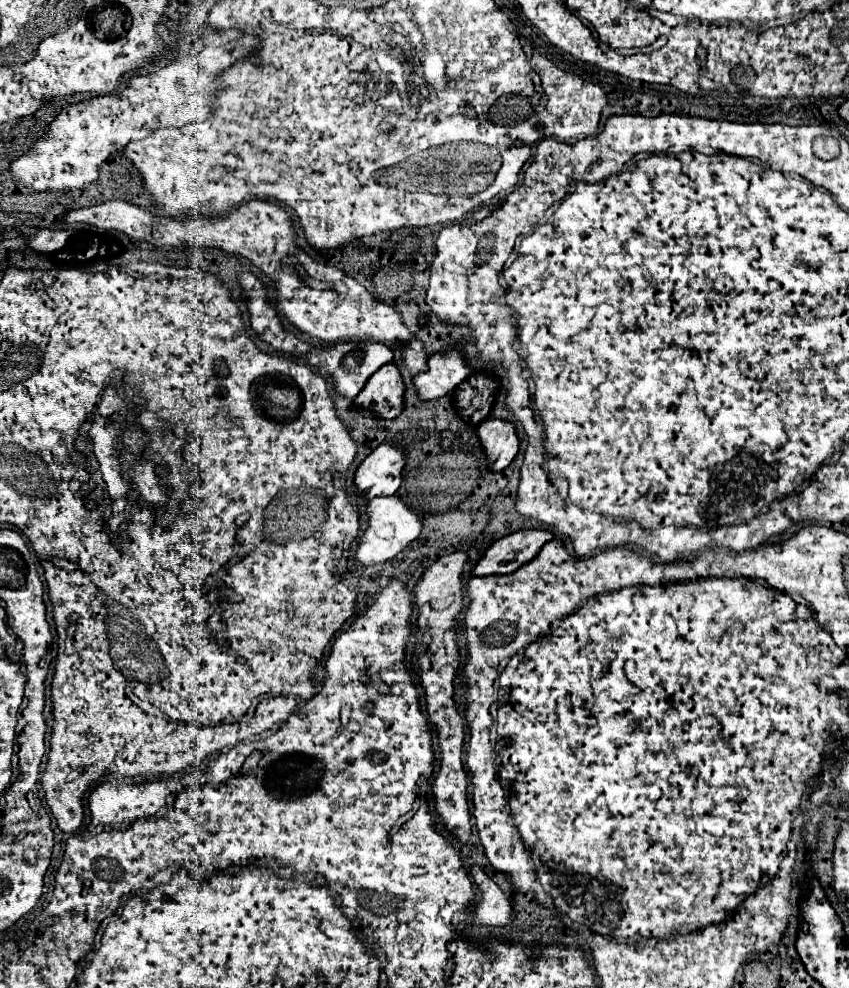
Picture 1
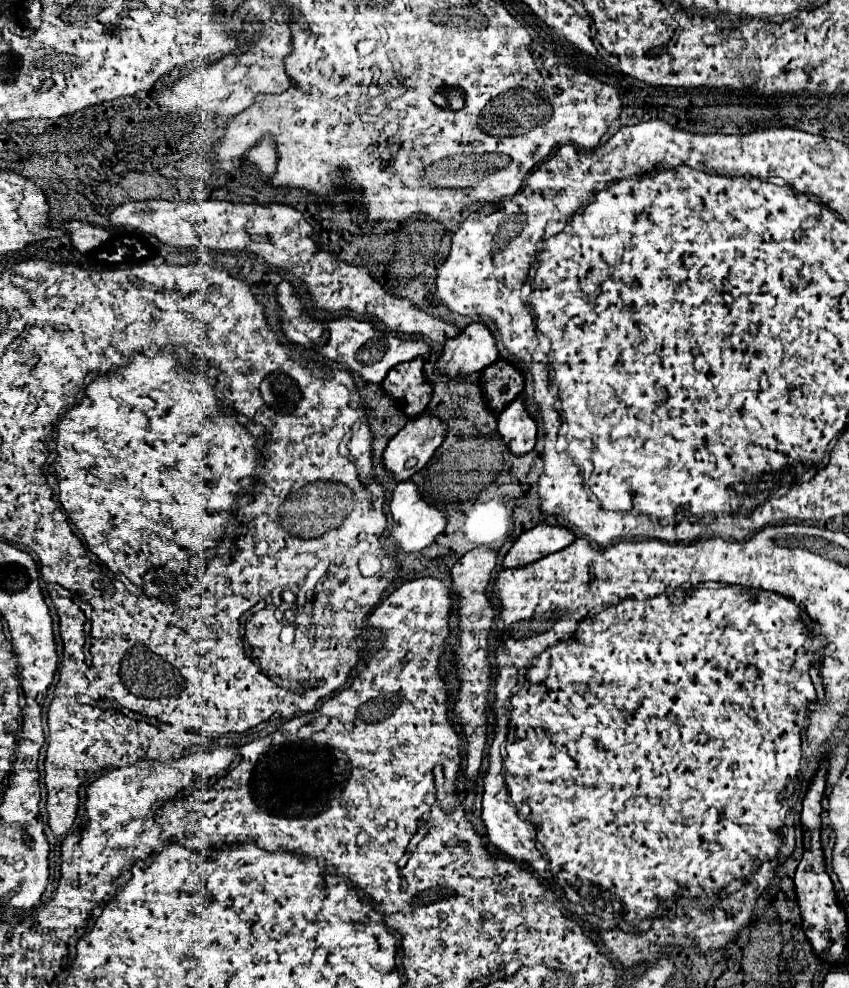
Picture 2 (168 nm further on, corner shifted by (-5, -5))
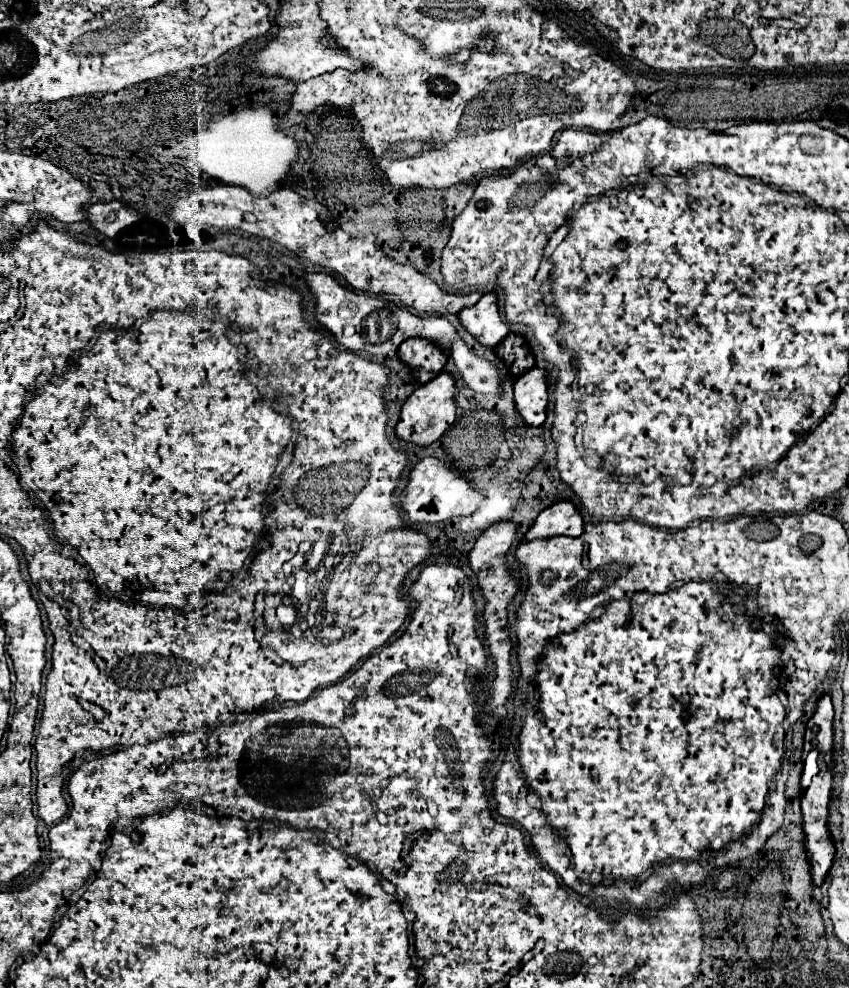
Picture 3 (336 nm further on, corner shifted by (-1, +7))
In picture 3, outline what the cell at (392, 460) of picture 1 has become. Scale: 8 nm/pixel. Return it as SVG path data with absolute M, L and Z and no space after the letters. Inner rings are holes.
M439 372L433 380L427 384L419 384L417 390L407 398L401 410L399 424L395 428L397 438L405 442L413 442L419 446L429 446L433 444L453 422L455 422L455 402L453 402L453 392L455 392L455 378L449 372Z

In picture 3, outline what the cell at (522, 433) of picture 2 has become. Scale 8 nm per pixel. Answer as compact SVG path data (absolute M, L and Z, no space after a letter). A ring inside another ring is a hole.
M531 368L515 382L515 408L529 426L541 426L547 418L547 372Z

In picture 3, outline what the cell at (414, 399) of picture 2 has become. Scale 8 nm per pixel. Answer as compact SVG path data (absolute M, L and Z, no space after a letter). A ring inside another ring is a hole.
M409 338L399 346L397 356L413 368L413 374L421 384L429 382L443 370L449 354L441 352L437 344L425 338Z

